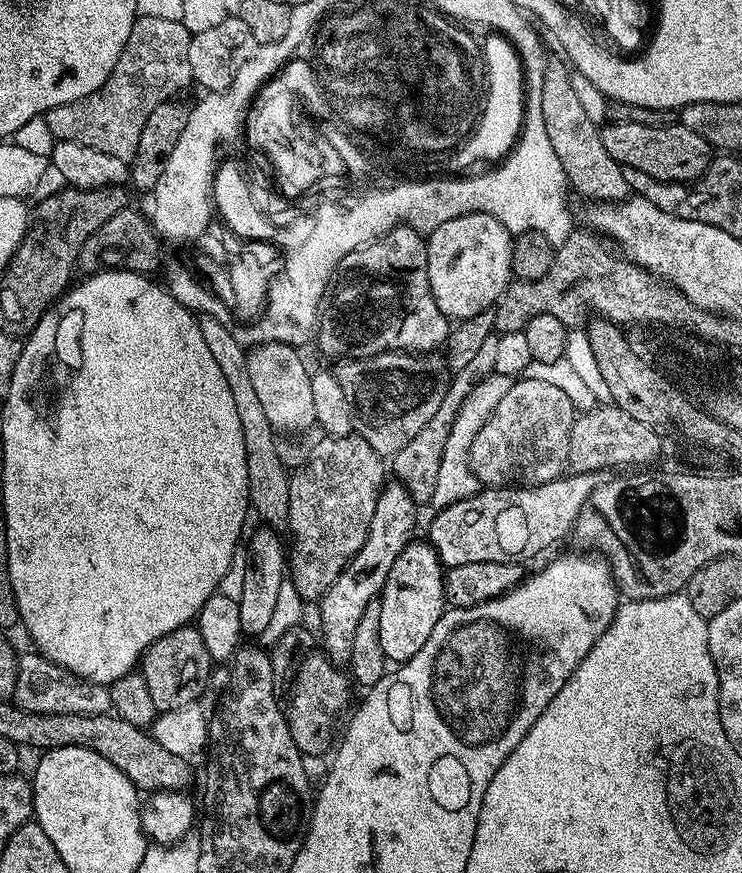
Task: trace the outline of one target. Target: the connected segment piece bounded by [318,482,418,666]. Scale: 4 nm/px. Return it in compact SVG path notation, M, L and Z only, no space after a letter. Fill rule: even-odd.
M399 482L385 483L384 489L380 491L378 506L374 506L374 518L370 518L370 530L366 534L366 542L362 542L358 554L354 554L352 561L340 571L338 578L334 578L334 582L320 597L318 601L318 607L320 607L320 632L318 628L318 636L319 639L320 636L324 639L323 651L330 657L333 664L337 666L347 665L350 658L350 646L354 643L354 633L357 630L359 620L362 619L362 610L366 610L366 605L379 597L386 578L390 574L390 569L394 567L394 561L398 559L398 554L402 554L402 550L413 539L412 531L416 528L416 508L418 508L417 501L413 500L404 484Z

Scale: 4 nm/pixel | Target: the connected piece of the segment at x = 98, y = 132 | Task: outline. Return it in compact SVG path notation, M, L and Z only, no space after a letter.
M137 15L134 26L130 30L130 38L126 38L126 46L122 50L122 54L117 56L116 65L114 70L109 72L105 80L101 80L97 88L93 88L90 94L85 96L78 96L74 102L66 102L62 106L54 106L45 112L42 120L43 123L48 123L48 132L53 137L53 141L59 142L65 140L66 142L78 142L82 146L94 146L94 150L102 150L102 154L114 154L114 158L122 158L131 162L136 157L136 151L138 150L138 138L142 135L142 126L146 126L146 118L150 118L150 114L158 107L162 102L173 99L180 91L183 90L187 84L193 83L192 67L190 66L190 42L192 41L193 33L186 30L186 26L180 23L179 20L170 21L167 18L154 18Z

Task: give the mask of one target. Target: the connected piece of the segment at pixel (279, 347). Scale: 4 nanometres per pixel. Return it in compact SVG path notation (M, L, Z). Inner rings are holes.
M266 342L254 350L248 352L247 366L249 367L250 379L253 389L261 400L262 410L269 418L270 424L277 433L300 432L315 425L316 416L314 412L313 393L311 384L311 371L307 370L301 356L288 344L284 342Z

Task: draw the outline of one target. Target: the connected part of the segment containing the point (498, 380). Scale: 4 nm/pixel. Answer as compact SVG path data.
M493 374L484 380L473 383L468 388L468 396L462 400L454 422L450 426L450 438L446 440L446 450L443 451L442 463L438 466L438 483L434 486L434 494L430 501L431 507L434 506L433 509L445 508L481 491L480 479L476 477L468 461L470 446L474 442L474 438L478 438L478 430L482 430L482 426L486 426L486 418L490 418L490 414L494 414L494 406L498 406L498 402L502 402L502 397L506 395L506 390L510 390L513 382L511 376Z

